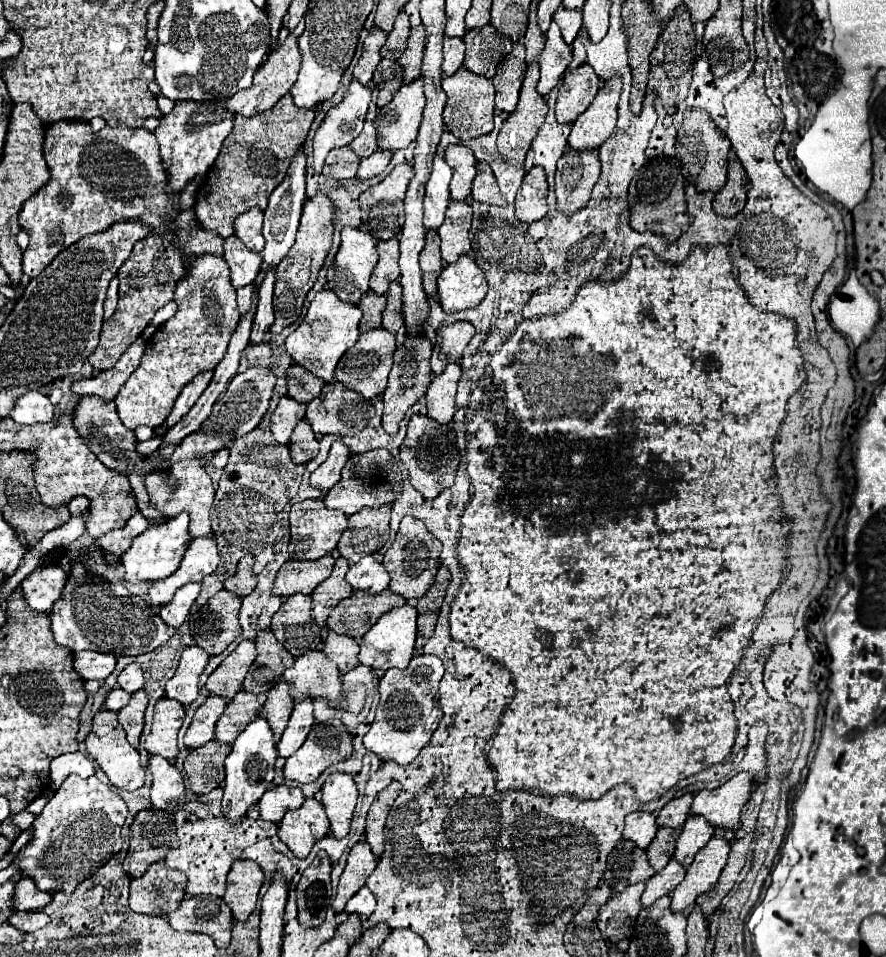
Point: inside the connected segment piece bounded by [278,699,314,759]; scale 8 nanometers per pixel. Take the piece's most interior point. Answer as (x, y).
(301, 722)

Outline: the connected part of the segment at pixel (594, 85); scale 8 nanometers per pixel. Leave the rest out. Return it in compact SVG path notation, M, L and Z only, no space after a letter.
M582 65L564 75L556 101L556 121L574 123L582 111L592 103L600 89L600 79L590 65Z

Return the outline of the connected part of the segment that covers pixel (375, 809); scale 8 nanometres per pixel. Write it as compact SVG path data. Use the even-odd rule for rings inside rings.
M392 781L386 789L382 789L376 795L376 799L368 811L366 841L368 841L368 845L376 857L380 857L384 853L384 821L386 821L388 811L390 811L390 807L392 807L392 803L400 791L402 791L402 785L398 781Z

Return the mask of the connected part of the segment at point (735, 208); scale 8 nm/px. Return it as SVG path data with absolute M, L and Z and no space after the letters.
M730 153L728 179L726 179L726 185L714 197L714 211L722 217L734 217L736 213L740 213L744 209L748 189L750 189L748 175L746 175L740 159L734 153Z

